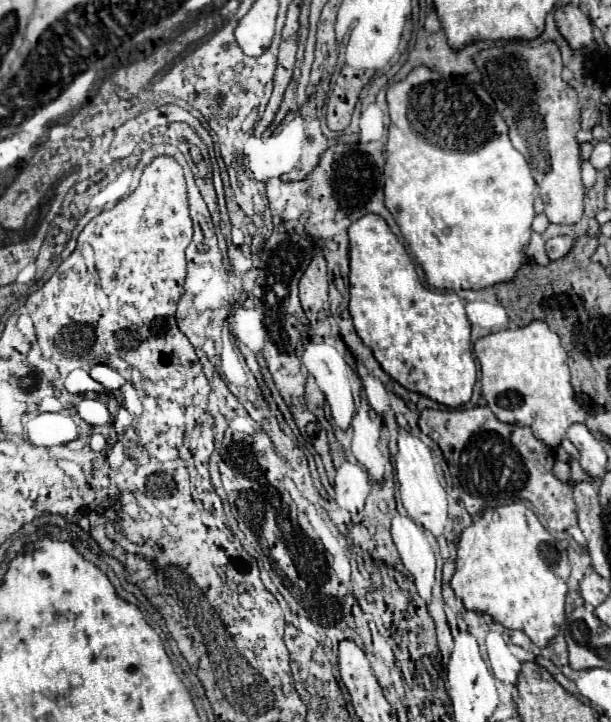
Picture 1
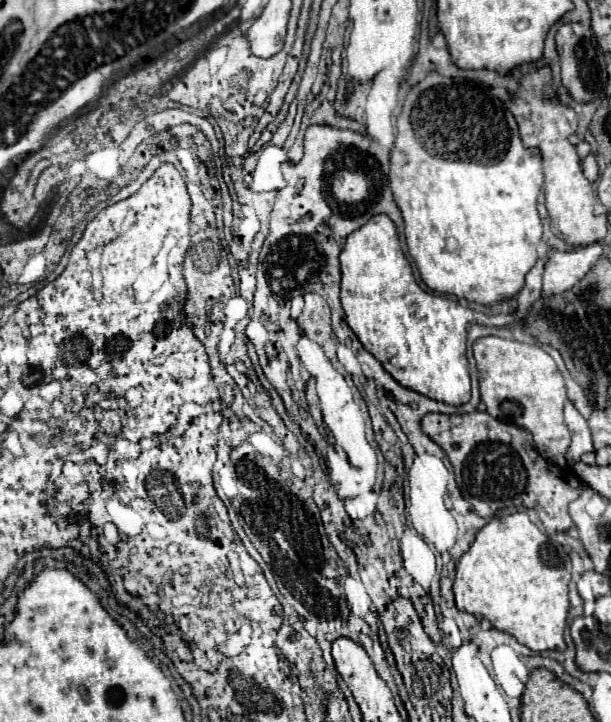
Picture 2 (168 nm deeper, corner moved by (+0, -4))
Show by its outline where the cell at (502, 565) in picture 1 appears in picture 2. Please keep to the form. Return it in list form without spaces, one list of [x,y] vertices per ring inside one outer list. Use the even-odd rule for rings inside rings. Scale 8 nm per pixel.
[[[516,512],[510,516],[490,520],[472,542],[470,550],[460,558],[454,578],[454,598],[460,612],[474,614],[476,618],[486,618],[494,628],[514,636],[520,644],[528,646],[534,652],[544,650],[566,650],[564,628],[570,610],[568,600],[568,582],[570,582],[572,564],[566,550],[558,544],[552,544],[550,538],[540,532],[526,512]]]

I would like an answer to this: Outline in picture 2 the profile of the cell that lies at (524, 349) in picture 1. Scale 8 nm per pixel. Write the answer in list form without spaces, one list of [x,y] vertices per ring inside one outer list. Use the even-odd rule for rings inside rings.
[[[498,336],[476,340],[474,358],[480,380],[480,396],[486,404],[486,412],[500,422],[528,430],[540,456],[556,466],[566,466],[564,454],[570,446],[570,432],[562,418],[566,386],[554,358],[540,346],[504,340]]]

